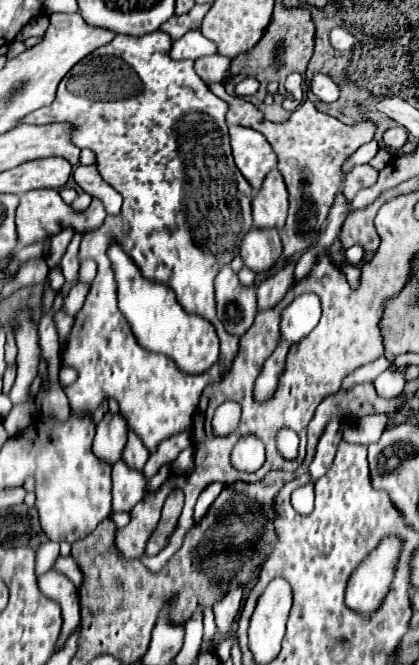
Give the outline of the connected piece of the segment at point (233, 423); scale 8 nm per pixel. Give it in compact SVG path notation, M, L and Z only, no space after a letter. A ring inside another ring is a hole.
M227 401L221 404L215 411L214 435L226 436L235 431L240 422L241 407L238 403Z

